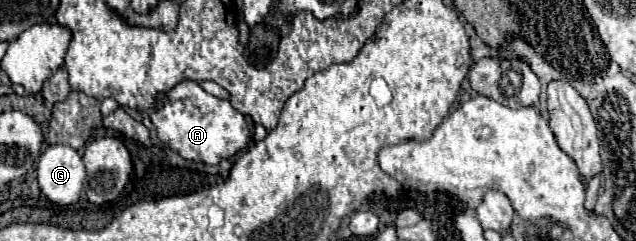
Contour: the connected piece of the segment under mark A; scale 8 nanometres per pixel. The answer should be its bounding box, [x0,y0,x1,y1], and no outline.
[150,79,250,165]

